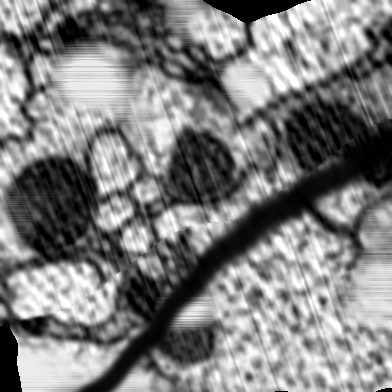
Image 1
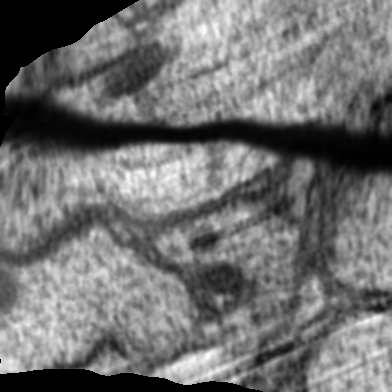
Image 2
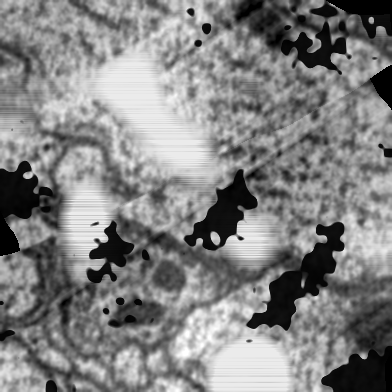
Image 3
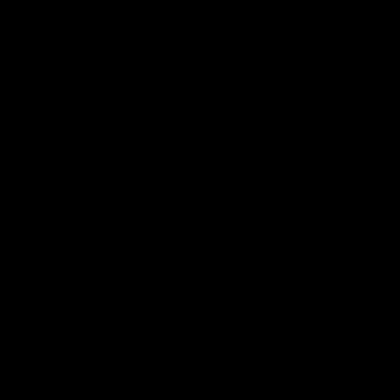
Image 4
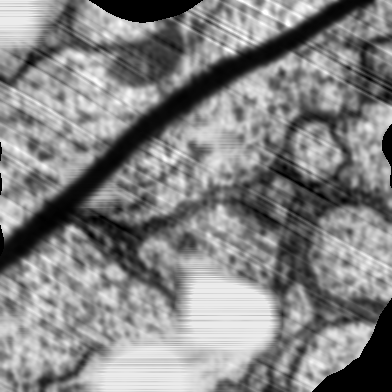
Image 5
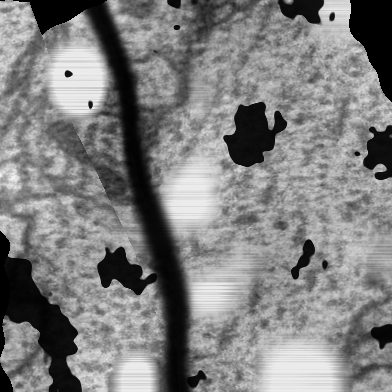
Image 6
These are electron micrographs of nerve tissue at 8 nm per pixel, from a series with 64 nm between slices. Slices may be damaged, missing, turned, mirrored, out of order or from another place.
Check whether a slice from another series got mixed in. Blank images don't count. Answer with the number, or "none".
1

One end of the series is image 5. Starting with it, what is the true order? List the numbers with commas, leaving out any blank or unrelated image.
5, 2, 3, 6

